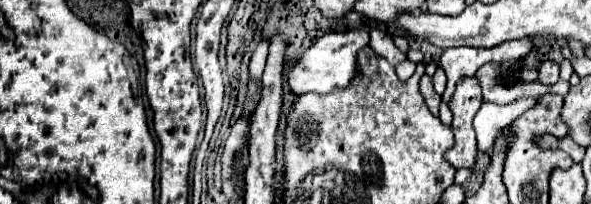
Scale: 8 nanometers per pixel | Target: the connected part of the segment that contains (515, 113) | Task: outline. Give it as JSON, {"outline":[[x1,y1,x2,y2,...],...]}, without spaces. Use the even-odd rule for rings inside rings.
{"outline":[[523,97,511,105,483,103,473,121,473,127,477,133,477,147,481,151,489,151,493,147,497,135,505,127,509,127,521,113,531,109,535,103,537,103,535,97]]}

